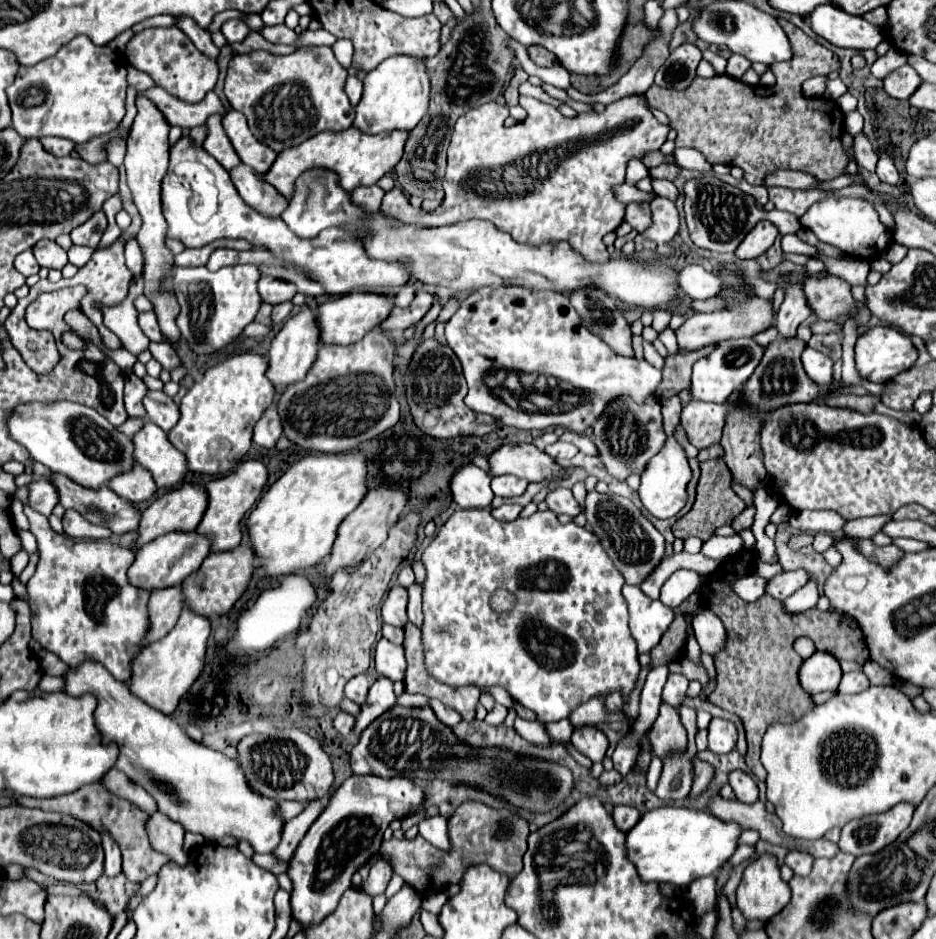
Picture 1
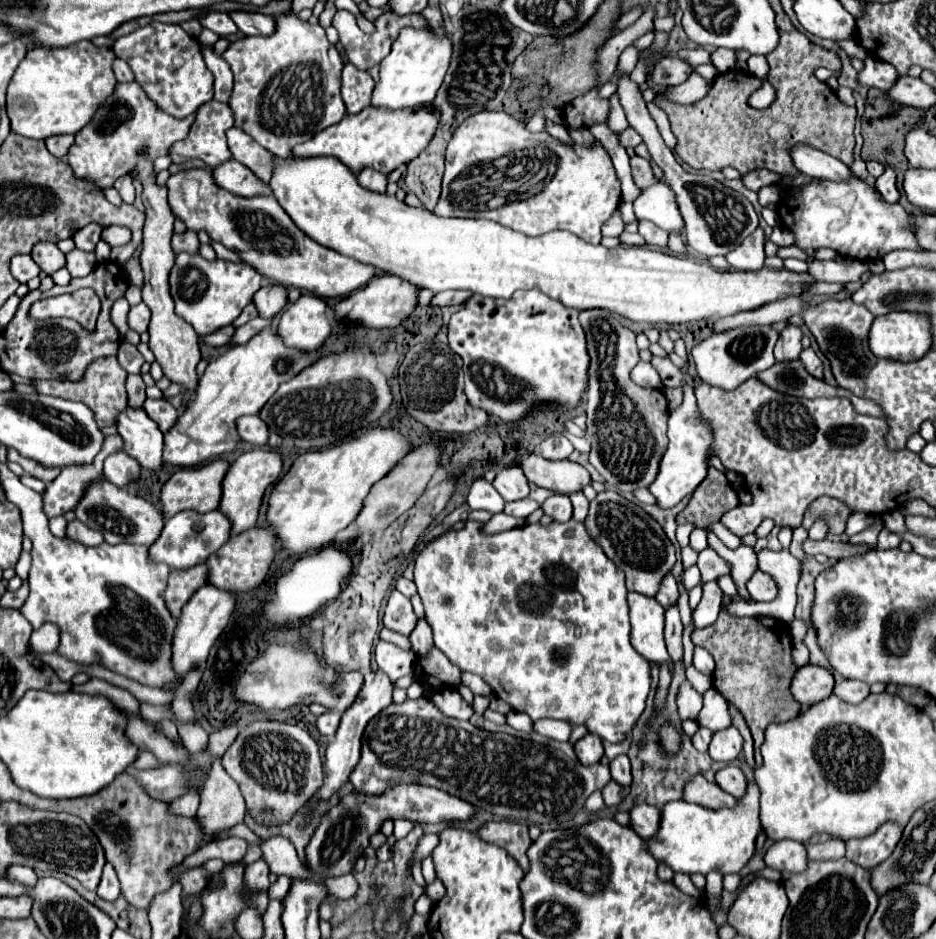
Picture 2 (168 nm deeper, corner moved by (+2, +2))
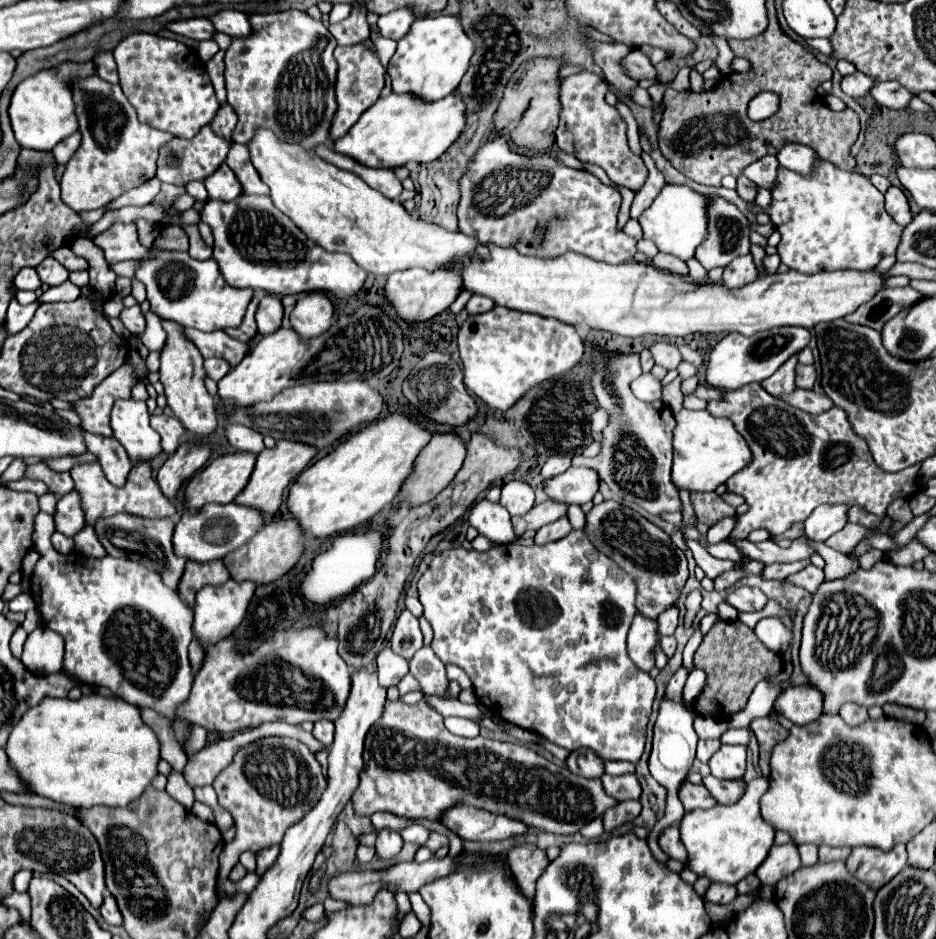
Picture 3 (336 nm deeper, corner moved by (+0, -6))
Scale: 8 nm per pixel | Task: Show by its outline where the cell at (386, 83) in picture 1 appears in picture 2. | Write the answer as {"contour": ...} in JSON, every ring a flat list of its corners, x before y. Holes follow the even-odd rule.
{"contour":[[401,28,397,40,391,46,389,56,381,60,379,82,373,90,373,106,387,108,419,108,435,100,437,88,441,88,449,60,453,54,453,42,447,34,437,34,427,28]]}

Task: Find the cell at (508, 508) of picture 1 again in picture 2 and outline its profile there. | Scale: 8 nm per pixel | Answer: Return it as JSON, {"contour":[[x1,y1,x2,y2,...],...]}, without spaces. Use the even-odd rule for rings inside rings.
{"contour":[[525,498,525,500,517,500,517,502,507,502,505,504,505,514,511,514,515,518,527,518,537,508,541,508,541,506,535,500]]}

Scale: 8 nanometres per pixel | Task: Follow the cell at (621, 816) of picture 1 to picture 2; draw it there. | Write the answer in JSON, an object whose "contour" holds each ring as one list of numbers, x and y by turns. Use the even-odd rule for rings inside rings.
{"contour":[[639,804,631,810,631,828,643,838,655,836,659,822,661,822,659,808,653,808,649,804]]}

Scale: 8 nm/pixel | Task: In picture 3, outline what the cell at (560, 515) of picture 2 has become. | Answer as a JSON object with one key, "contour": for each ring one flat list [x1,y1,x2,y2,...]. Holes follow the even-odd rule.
{"contour":[[561,516,559,520,551,522,551,524,545,524,543,528,537,530,535,534,535,544,547,544,547,542,553,542,553,540,559,540,563,536,567,536,569,532,573,530,571,522,567,516]]}

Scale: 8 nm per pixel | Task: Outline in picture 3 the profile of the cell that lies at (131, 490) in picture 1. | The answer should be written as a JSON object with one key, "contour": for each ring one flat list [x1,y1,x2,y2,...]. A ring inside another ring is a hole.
{"contour":[[85,432,85,440,87,440,87,450,99,456,99,464,107,480,113,486,121,488,127,482,127,476,133,468,127,452,121,448,121,444,115,438,105,438,105,436,95,436]]}

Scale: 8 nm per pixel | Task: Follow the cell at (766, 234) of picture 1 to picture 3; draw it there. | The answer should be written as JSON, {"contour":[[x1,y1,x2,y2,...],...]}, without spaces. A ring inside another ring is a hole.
{"contour":[[739,256,735,258,729,266,725,266,723,272,723,284,727,284,729,288,739,288,751,280,755,280,759,276,759,270,753,262,753,256]]}

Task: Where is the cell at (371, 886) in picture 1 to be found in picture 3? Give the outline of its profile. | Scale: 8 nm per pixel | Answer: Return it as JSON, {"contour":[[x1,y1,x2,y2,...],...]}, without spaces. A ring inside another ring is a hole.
{"contour":[[381,830,377,836,377,844,375,844,375,852,381,860,391,860,395,858,403,848,403,840,397,832,393,830]]}

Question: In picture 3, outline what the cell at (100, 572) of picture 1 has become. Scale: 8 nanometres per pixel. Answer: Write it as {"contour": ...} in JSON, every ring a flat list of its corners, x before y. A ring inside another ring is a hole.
{"contour":[[39,512,33,522,31,542,33,542,33,550,39,552,41,558,35,566,29,586,31,586,31,596,41,614,43,626,59,632,65,640,63,670,67,674,75,674,83,682,109,688,125,702,157,710,159,714,163,714,173,722,175,734,183,744,183,740,187,738,189,724,181,718,175,718,173,712,177,704,187,700,193,684,193,672,187,658,187,648,189,642,193,640,193,630,191,630,193,610,189,610,187,604,179,600,177,592,163,582,157,570,149,570,147,566,137,564,135,560,113,558,109,554,103,556,101,560,83,556,79,552,59,554,51,544,53,532,55,532,53,516,47,512]]}

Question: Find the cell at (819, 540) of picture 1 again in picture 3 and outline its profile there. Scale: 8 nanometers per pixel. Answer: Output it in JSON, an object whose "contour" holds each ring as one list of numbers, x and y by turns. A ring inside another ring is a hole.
{"contour":[[819,506,805,520,805,536,813,542,825,542,829,536,839,532,847,524,847,506]]}

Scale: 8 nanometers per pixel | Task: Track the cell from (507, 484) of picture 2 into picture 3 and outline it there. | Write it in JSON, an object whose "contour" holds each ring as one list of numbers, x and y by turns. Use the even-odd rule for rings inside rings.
{"contour":[[511,480,507,484,503,484,501,490,501,504,509,510,511,516,515,514,527,514,533,508,533,488,521,480]]}

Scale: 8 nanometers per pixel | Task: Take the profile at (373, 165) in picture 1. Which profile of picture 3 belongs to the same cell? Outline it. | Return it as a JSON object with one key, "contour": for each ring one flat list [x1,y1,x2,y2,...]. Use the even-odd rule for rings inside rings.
{"contour":[[457,92,431,104,419,102,415,96,407,94,389,94,365,110,357,124,345,136,337,138,331,148,339,154,351,156,363,166,393,170,409,162,427,164,437,160,459,138,463,126,463,102]]}

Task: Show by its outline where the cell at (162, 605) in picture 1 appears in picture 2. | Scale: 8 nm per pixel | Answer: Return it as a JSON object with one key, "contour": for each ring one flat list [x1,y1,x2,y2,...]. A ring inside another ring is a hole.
{"contour":[[199,564,197,568,187,568,185,572,171,572,165,590,165,600,173,618,181,616,181,608,187,604,193,592,205,584,207,584,207,564]]}

